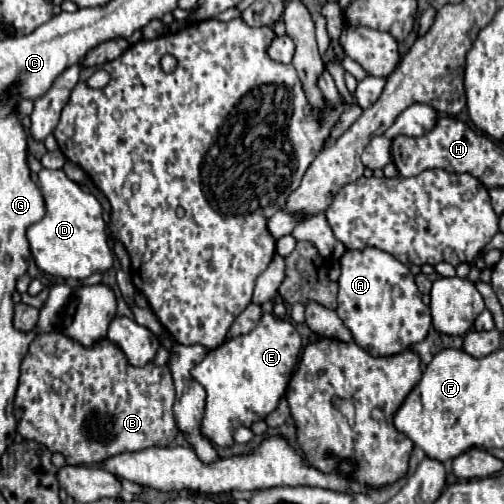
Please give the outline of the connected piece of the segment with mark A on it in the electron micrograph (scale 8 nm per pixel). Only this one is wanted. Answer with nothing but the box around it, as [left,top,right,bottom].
[338,248,430,356]

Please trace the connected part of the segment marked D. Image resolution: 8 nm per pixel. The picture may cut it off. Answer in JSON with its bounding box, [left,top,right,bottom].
[26,168,112,280]

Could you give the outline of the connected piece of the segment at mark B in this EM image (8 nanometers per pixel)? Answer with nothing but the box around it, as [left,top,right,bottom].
[14,332,178,466]

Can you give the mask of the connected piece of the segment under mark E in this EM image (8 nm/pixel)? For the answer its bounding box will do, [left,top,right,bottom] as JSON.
[192,314,302,446]

